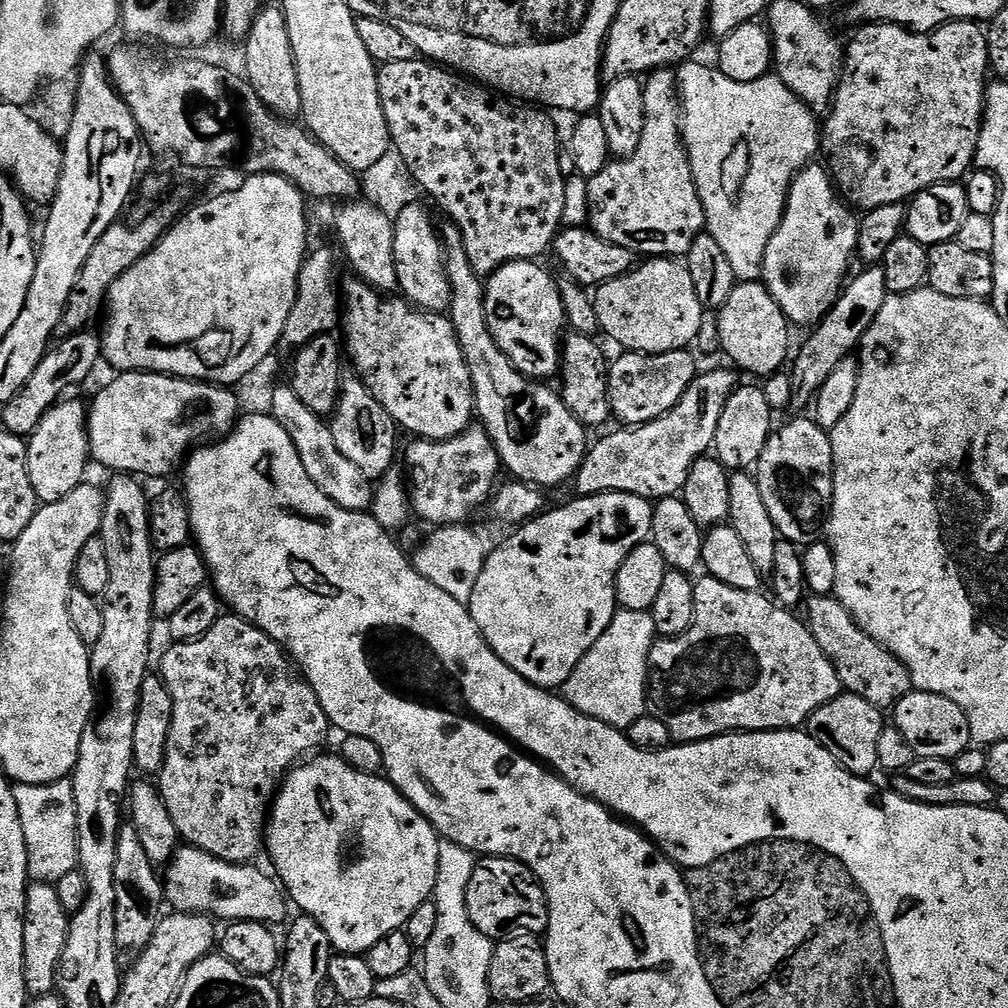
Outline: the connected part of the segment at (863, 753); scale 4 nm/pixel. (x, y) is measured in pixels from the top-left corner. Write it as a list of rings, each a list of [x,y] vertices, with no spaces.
[[[841,691],[839,696],[814,710],[814,714],[806,721],[806,731],[848,772],[868,778],[872,771],[877,771],[880,763],[878,738],[882,738],[886,727],[884,716],[885,713],[870,706],[866,698],[858,698],[858,694],[853,692]]]

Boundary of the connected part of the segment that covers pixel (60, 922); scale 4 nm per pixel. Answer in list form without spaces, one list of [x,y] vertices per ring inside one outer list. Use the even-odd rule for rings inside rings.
[[[32,882],[24,898],[24,986],[29,997],[49,995],[57,987],[58,969],[68,937],[70,913],[62,910],[52,884]]]

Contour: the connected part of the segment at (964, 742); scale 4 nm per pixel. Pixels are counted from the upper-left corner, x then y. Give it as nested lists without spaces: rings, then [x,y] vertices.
[[[914,690],[896,703],[894,715],[896,731],[902,734],[902,738],[906,738],[906,742],[920,760],[938,758],[952,762],[956,760],[955,756],[960,756],[967,750],[968,744],[973,743],[966,714],[962,714],[962,710],[954,706],[950,698]]]

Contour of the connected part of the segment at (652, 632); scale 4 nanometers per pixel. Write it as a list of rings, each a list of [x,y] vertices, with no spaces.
[[[617,611],[606,630],[590,650],[573,666],[562,685],[567,704],[584,716],[606,722],[611,728],[626,730],[646,715],[648,703],[648,656],[656,643],[656,623],[651,611]]]

